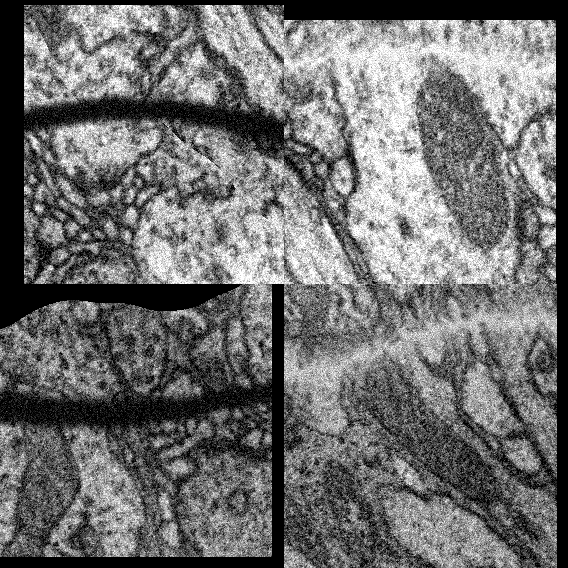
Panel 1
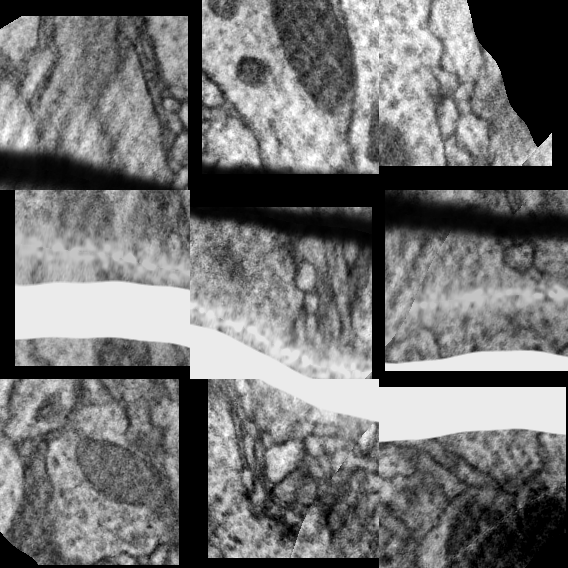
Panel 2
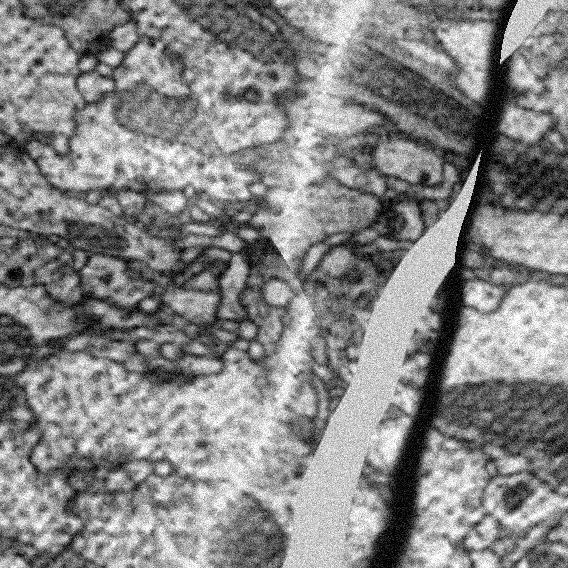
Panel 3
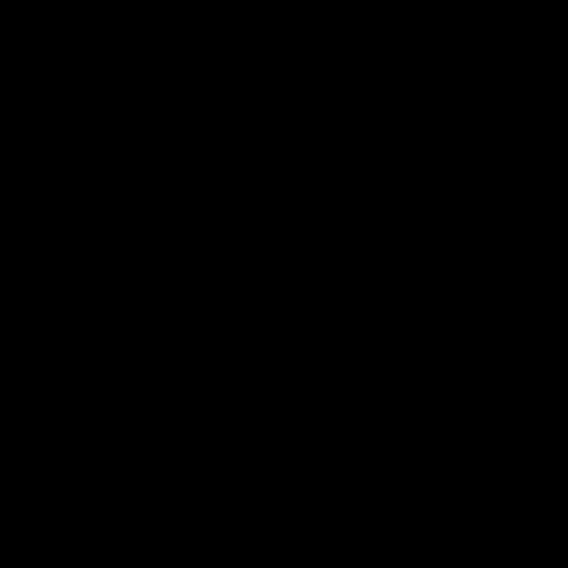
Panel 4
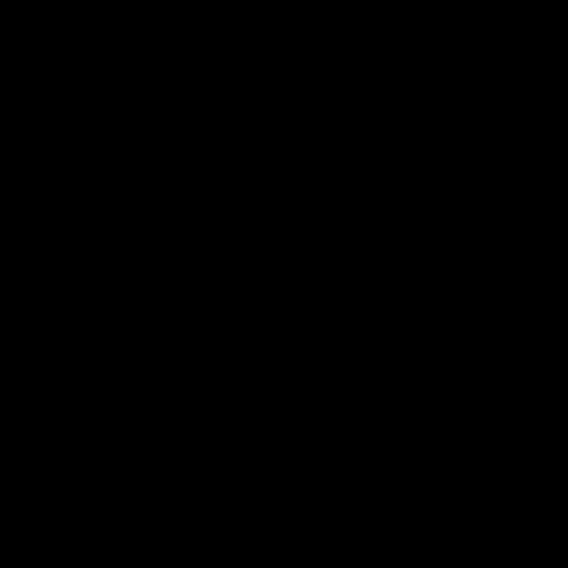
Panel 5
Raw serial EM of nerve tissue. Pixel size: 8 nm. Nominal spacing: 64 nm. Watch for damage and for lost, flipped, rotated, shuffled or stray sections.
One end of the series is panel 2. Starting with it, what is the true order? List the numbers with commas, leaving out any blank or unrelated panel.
2, 1, 3

